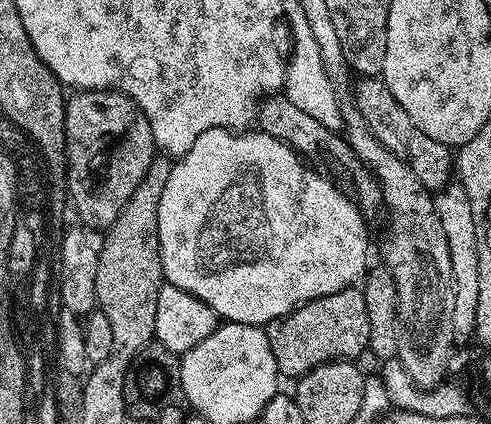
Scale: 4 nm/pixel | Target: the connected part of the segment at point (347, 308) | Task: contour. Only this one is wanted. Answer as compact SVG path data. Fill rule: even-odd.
M350 287L342 293L311 300L285 317L277 317L265 326L268 343L280 376L298 379L313 369L337 363L339 359L353 359L365 353L370 339L369 315L364 292Z

